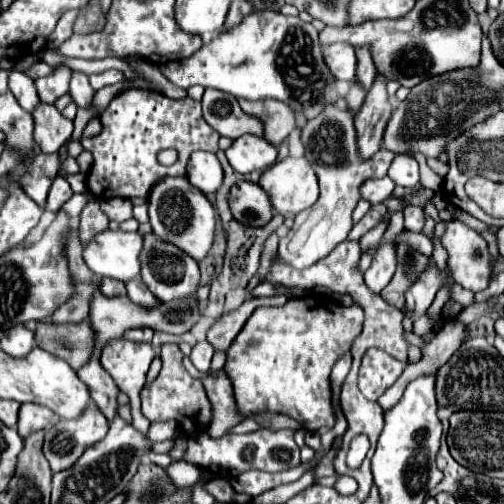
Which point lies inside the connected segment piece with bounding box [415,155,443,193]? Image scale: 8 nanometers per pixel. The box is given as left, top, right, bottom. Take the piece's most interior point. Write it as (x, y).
(429, 178)

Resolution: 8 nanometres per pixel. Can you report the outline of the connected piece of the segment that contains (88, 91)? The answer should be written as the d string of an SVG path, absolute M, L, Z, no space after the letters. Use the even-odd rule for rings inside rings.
M77 71L73 73L69 95L71 95L71 97L73 97L73 101L77 103L77 107L89 107L89 103L93 101L95 91L91 89L91 85L89 85L89 81L87 81L87 75L85 75L85 73L77 73Z

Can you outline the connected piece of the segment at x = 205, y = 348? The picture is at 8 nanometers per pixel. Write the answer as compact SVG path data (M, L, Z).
M199 341L191 351L191 361L199 371L209 371L211 359L213 359L213 347L207 341Z

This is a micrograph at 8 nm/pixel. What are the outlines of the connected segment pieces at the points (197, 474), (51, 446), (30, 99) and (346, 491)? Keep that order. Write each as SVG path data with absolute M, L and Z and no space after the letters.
M177 461L177 463L169 465L167 473L177 487L189 487L201 479L201 469L191 463L185 463L185 461Z
M89 405L77 419L61 419L49 431L45 431L43 453L51 465L51 471L65 471L75 465L75 461L107 435L109 421L97 409Z
M11 71L9 73L9 89L11 93L15 95L15 99L19 101L19 105L25 109L25 111L33 111L39 103L39 95L35 91L35 85L33 85L33 79L29 79L25 73L21 71Z
M339 475L333 487L335 487L335 489L337 489L337 493L341 493L341 495L353 495L353 493L357 491L357 481L355 481L353 477Z

